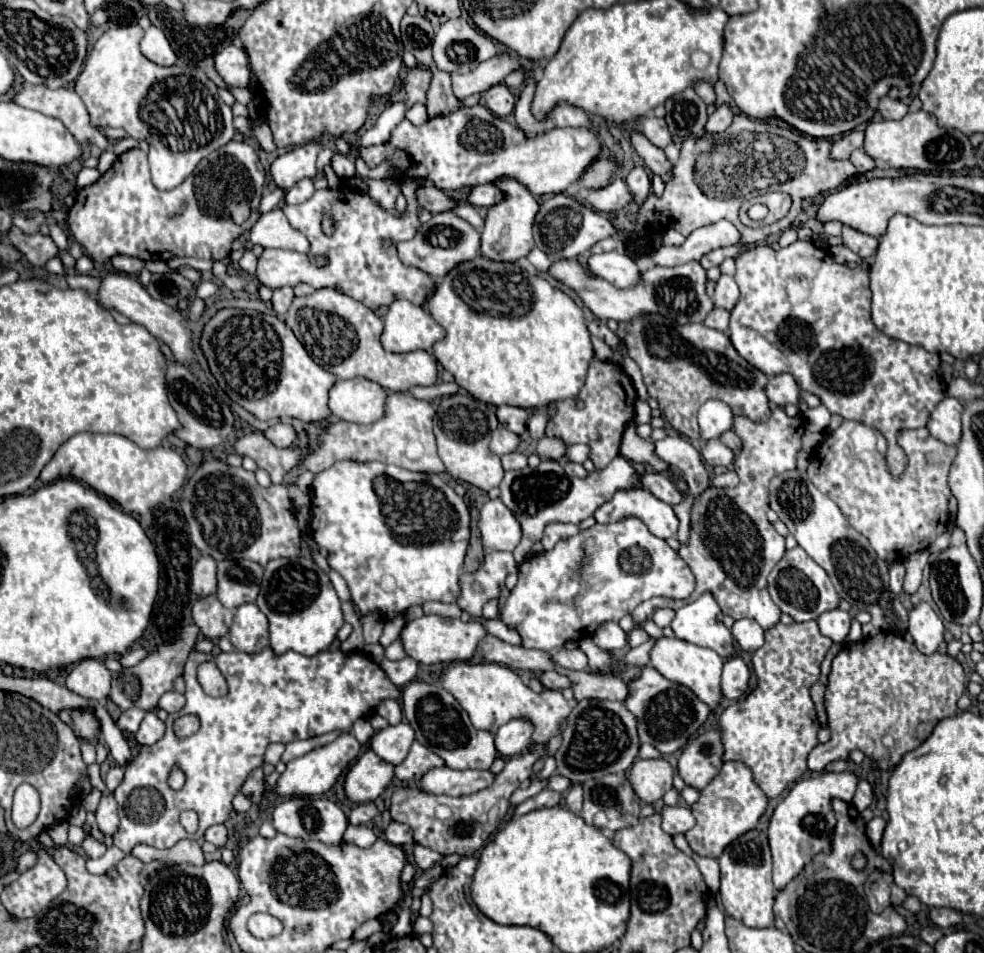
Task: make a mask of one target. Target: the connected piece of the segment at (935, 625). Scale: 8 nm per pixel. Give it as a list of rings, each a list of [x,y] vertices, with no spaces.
[[[926,602],[914,606],[908,614],[908,632],[922,654],[934,654],[938,644],[944,640],[944,624]]]

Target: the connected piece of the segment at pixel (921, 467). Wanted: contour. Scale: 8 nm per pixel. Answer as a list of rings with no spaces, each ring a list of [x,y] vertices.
[[[844,420],[830,432],[810,456],[808,476],[812,484],[832,498],[850,518],[850,526],[864,534],[876,554],[886,562],[904,562],[910,554],[926,550],[938,534],[948,530],[948,470],[956,446],[938,442],[926,428],[904,430],[898,438],[908,462],[906,470],[894,478],[886,470],[886,440],[856,420]]]

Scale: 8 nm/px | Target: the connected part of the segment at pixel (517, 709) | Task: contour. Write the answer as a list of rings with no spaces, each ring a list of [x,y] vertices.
[[[450,662],[440,676],[442,686],[454,694],[454,698],[462,704],[462,708],[470,714],[472,724],[478,730],[488,730],[496,734],[496,730],[512,718],[524,718],[534,724],[534,742],[548,742],[550,736],[558,734],[558,724],[572,712],[576,700],[564,700],[558,690],[544,690],[542,694],[532,692],[522,684],[518,674],[502,664],[472,664],[472,662]]]

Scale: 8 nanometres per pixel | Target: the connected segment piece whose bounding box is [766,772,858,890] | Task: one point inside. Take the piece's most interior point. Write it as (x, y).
(802, 825)

